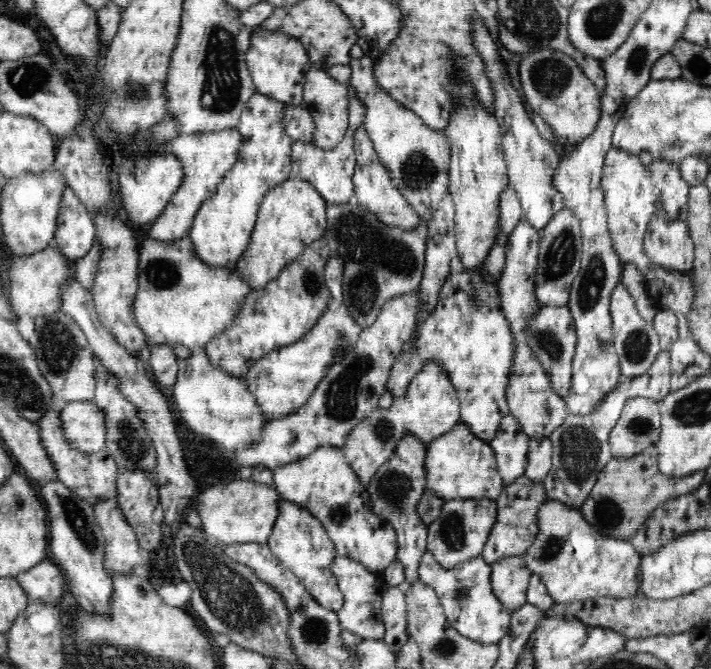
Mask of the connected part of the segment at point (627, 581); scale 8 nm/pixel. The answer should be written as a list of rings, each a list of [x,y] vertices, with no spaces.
[[[546,496],[537,510],[538,532],[522,555],[531,574],[542,579],[555,603],[571,603],[594,597],[615,599],[634,596],[640,584],[642,556],[631,541],[603,537],[581,513]]]

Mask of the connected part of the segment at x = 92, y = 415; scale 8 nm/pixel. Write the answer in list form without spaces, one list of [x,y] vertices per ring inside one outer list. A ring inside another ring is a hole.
[[[94,400],[60,404],[61,427],[70,448],[92,454],[105,446],[104,414]]]

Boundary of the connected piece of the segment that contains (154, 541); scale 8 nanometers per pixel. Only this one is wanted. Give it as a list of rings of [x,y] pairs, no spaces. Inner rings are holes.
[[[119,470],[117,476],[117,493],[115,496],[119,509],[125,516],[126,522],[133,528],[138,544],[145,552],[155,550],[162,542],[162,523],[154,522],[154,510],[159,504],[159,490],[155,474],[144,470]]]

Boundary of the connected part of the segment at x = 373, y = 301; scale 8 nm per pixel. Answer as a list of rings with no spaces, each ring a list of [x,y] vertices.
[[[355,201],[341,205],[331,205],[326,209],[327,225],[323,238],[328,243],[332,257],[337,256],[343,262],[343,294],[346,309],[350,317],[354,319],[361,328],[368,328],[377,322],[382,308],[386,302],[394,297],[400,297],[410,292],[417,292],[423,270],[425,267],[425,248],[427,247],[427,223],[422,222],[415,228],[400,228],[399,226],[388,226],[379,221],[377,216],[362,208]]]

